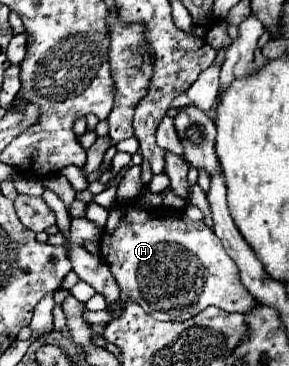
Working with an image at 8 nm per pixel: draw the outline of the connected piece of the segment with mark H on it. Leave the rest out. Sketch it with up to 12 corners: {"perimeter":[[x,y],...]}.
{"perimeter":[[113,207],[99,249],[157,321],[257,305],[203,221]]}

